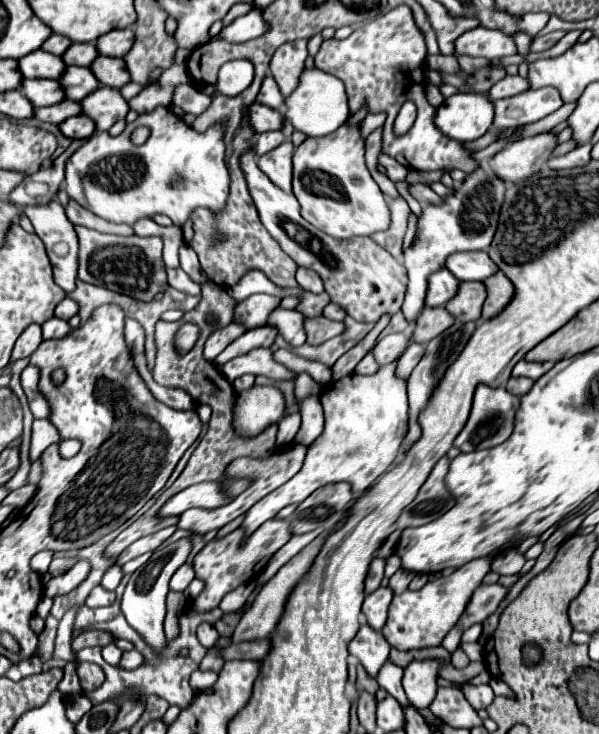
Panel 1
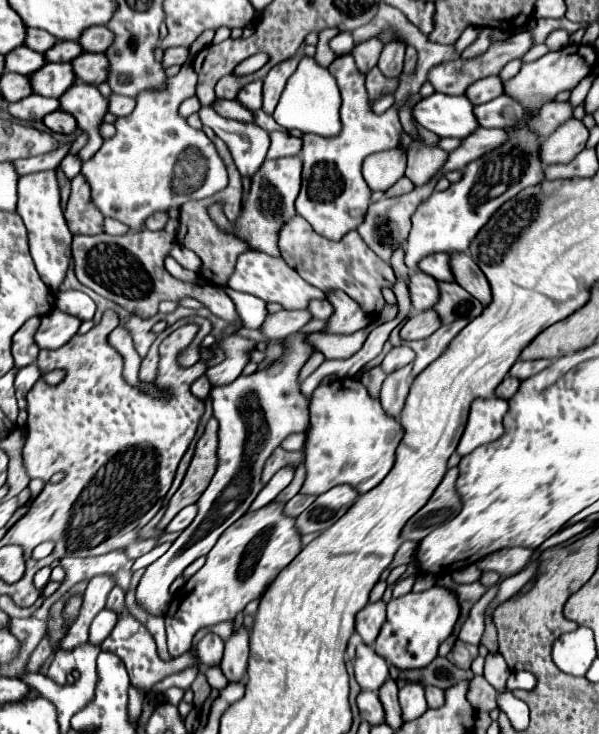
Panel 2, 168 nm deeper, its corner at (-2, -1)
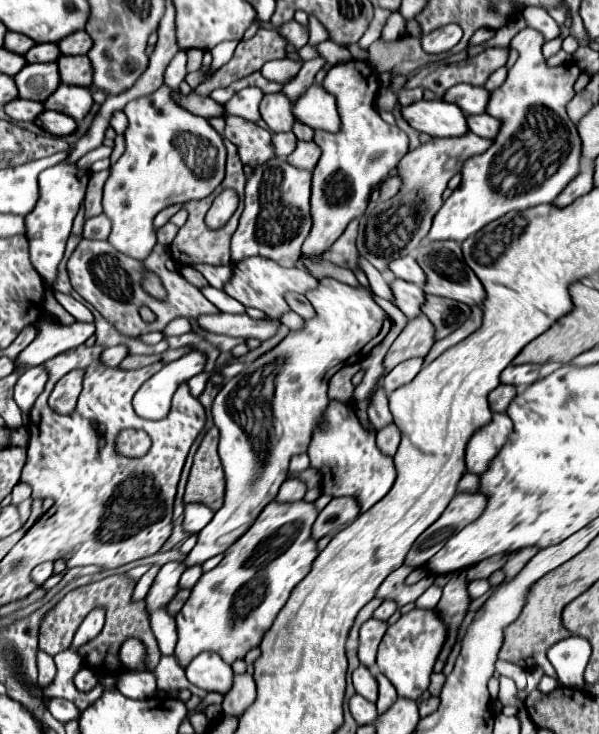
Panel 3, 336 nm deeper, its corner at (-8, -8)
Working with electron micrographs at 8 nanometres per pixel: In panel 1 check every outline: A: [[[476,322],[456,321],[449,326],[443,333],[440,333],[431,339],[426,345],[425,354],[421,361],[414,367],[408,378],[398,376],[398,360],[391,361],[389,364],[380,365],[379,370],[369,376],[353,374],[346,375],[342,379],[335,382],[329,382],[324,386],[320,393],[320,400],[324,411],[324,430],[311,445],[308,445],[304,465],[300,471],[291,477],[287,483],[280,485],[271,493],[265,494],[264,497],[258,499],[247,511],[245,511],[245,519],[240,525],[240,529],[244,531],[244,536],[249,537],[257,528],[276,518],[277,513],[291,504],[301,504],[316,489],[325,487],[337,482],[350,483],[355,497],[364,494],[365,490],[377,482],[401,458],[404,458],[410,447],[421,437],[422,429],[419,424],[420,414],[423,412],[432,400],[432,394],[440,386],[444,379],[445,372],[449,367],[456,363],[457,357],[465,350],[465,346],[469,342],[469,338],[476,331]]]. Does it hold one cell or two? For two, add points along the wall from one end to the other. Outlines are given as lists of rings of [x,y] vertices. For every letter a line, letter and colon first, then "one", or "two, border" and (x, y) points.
A: two, border (406, 378), (408, 403), (407, 429), (400, 449), (393, 461), (394, 463)

